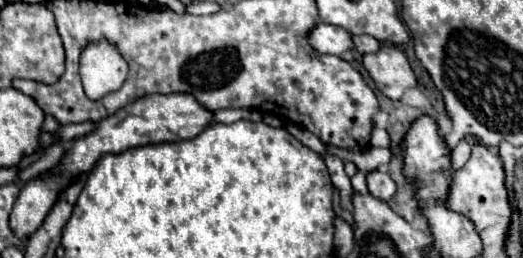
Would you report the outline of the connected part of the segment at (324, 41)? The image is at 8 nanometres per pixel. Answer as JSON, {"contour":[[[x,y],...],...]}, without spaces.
{"contour":[[[315,23],[315,27],[307,33],[307,41],[315,51],[329,55],[341,55],[343,51],[349,51],[353,47],[351,35],[343,27],[327,23]]]}

